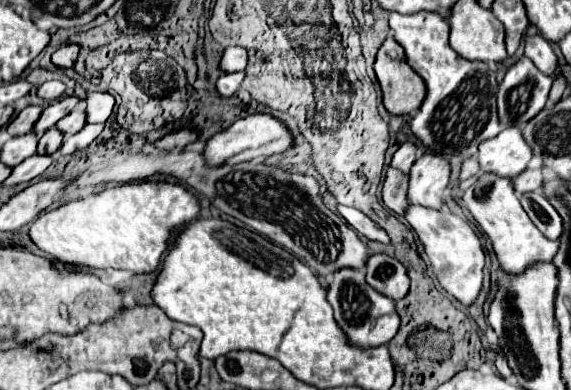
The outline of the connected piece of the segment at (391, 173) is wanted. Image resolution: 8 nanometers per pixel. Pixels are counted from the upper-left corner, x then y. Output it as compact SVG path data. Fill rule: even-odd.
M388 167L384 185L382 185L382 201L384 205L394 211L396 215L404 215L408 201L406 201L406 189L408 189L408 175Z

